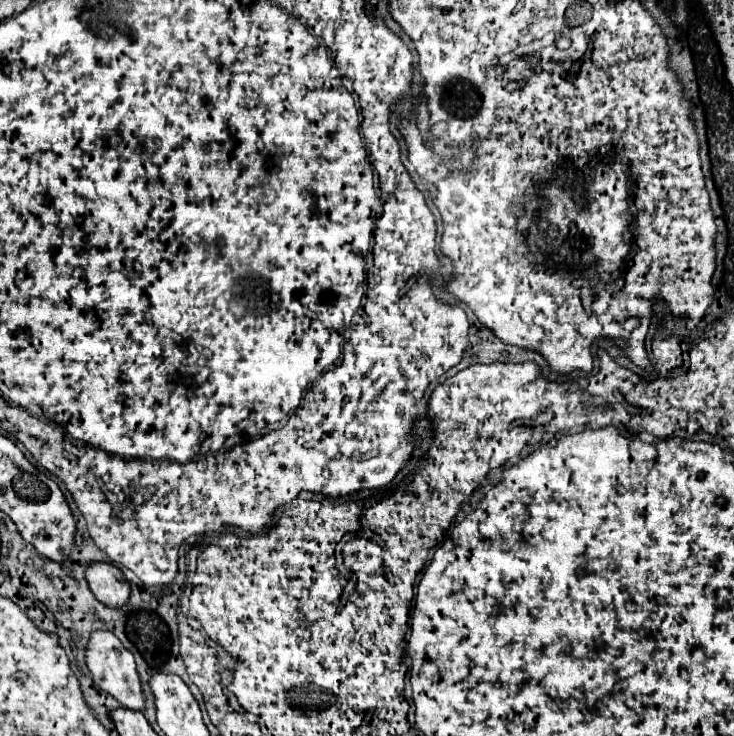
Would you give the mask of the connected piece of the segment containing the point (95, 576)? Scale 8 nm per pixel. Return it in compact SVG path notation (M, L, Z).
M93 563L87 569L87 581L93 595L107 607L123 607L129 601L131 587L119 567L111 563Z

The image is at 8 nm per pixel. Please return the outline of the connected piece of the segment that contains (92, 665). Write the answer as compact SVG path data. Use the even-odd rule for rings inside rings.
M93 631L91 639L87 643L87 653L85 653L87 667L93 675L95 685L99 685L103 691L113 695L121 707L131 709L131 711L143 711L145 709L145 693L141 687L139 671L133 659L133 653L123 647L123 643L111 633L111 631Z

